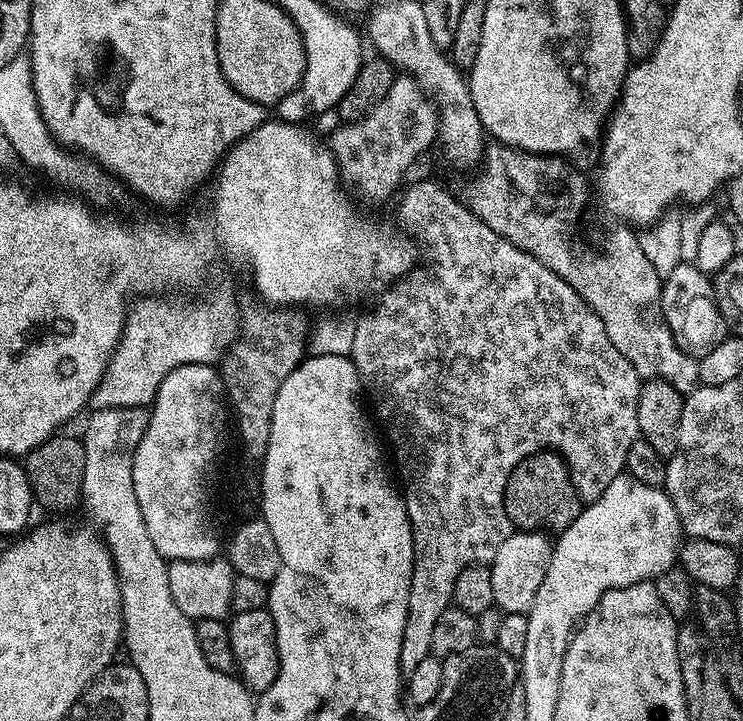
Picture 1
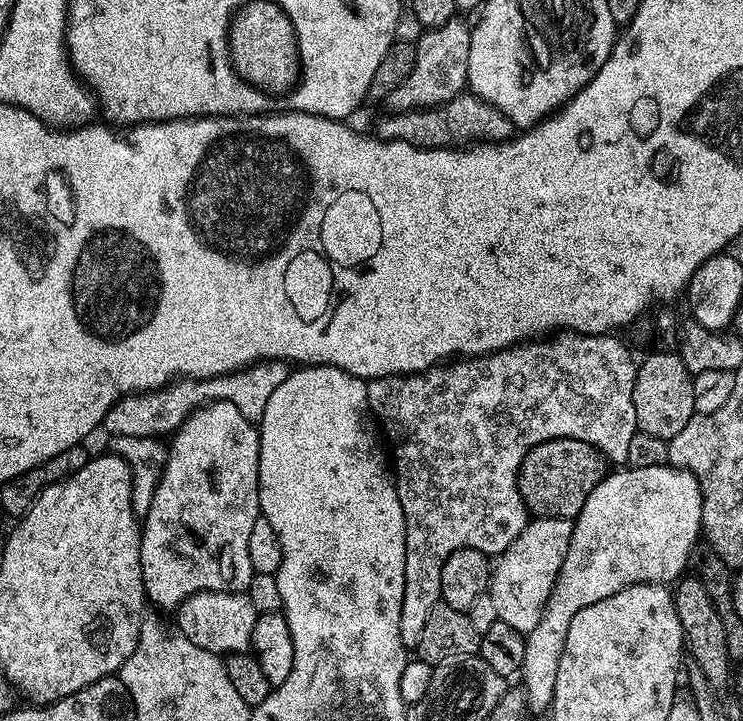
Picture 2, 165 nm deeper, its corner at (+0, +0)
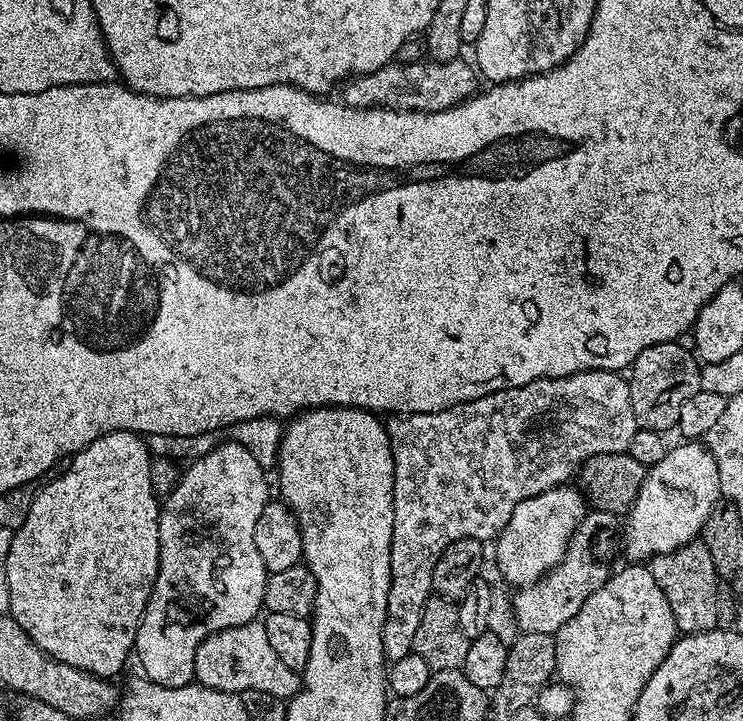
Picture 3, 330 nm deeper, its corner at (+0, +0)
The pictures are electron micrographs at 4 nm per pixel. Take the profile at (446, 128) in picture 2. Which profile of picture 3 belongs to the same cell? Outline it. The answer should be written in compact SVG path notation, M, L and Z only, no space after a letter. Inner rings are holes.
M425 58L413 64L393 62L382 66L368 74L361 76L349 76L339 89L339 99L347 108L389 108L395 112L441 112L447 108L453 108L456 104L468 100L478 91L478 72L464 61L464 58L454 60L434 60Z

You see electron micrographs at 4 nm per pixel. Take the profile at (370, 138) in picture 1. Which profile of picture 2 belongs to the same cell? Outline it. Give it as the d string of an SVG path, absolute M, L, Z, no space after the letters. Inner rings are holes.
M453 18L437 28L427 29L423 33L421 40L415 41L416 57L414 58L414 70L410 70L410 78L402 82L393 92L388 95L386 104L389 109L398 112L411 112L417 108L436 108L440 104L445 104L448 100L453 100L456 96L465 91L464 83L468 80L468 63L474 60L474 32L468 29L468 24L464 18Z

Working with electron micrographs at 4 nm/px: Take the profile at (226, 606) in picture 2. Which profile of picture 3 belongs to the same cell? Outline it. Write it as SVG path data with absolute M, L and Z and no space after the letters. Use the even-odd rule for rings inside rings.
M259 619L210 633L198 646L198 654L194 654L194 670L195 683L204 684L208 688L237 694L246 690L262 690L283 701L295 696L302 683L301 673L290 670L290 666L285 666L278 659L278 654L274 654Z

